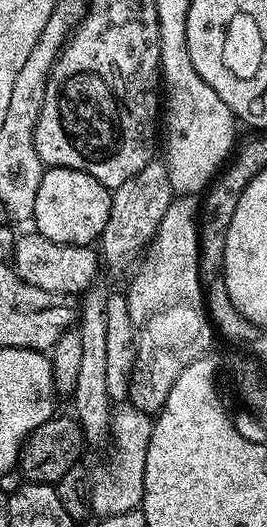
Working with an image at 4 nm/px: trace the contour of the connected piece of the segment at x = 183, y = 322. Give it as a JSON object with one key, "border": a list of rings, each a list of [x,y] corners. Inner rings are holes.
{"border":[[[178,196],[171,202],[168,212],[164,212],[164,220],[160,220],[158,232],[152,240],[146,263],[142,271],[130,282],[130,287],[124,291],[130,325],[132,327],[132,377],[128,391],[128,402],[133,409],[141,414],[157,415],[168,400],[168,392],[172,392],[172,384],[197,358],[211,349],[210,341],[216,338],[212,329],[210,316],[206,312],[206,300],[200,280],[198,267],[198,224],[200,217],[200,202],[194,196]]]}

